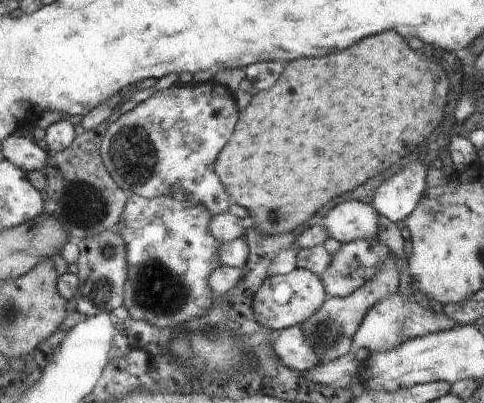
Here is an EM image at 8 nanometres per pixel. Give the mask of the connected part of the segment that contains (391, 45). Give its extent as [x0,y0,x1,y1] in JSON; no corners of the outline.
[218,31,448,236]

